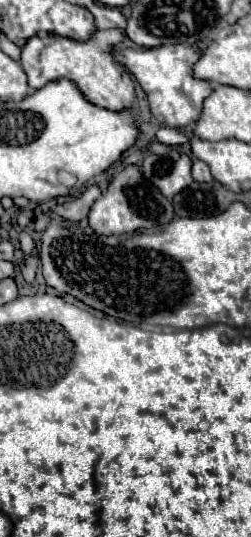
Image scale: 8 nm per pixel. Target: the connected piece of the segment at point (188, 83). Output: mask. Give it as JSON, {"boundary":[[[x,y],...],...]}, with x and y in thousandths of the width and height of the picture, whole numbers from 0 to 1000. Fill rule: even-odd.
{"boundary":[[[641,84],[602,91],[490,91],[474,117],[498,121],[562,155],[578,173],[594,177],[602,210],[649,233],[721,240],[761,229],[785,229],[801,218],[809,188],[849,173],[833,151],[769,143],[769,121],[801,110],[801,91],[785,84]]]}

